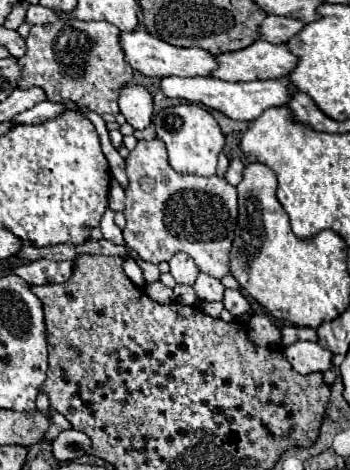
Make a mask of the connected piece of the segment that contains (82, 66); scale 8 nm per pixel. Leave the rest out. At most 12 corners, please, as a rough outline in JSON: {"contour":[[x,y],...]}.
{"contour":[[109,22],[31,26],[19,88],[117,114],[133,80]]}

